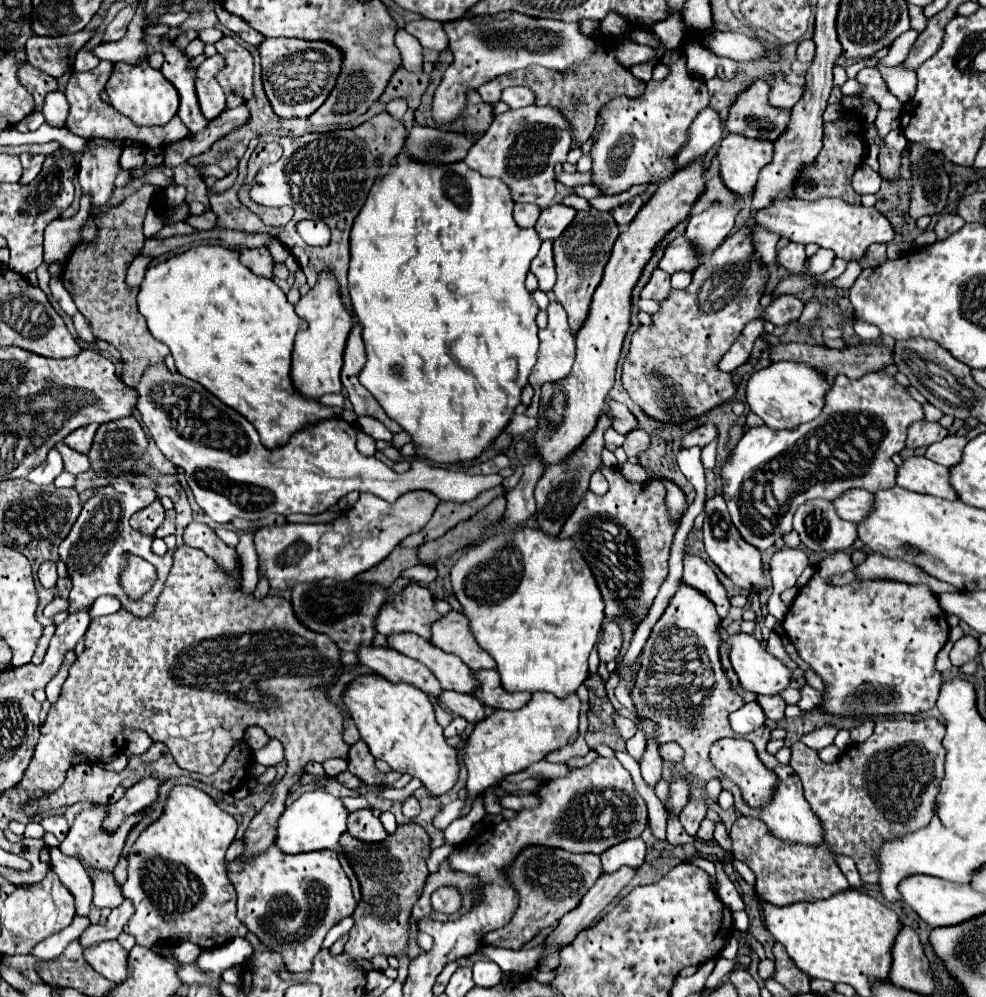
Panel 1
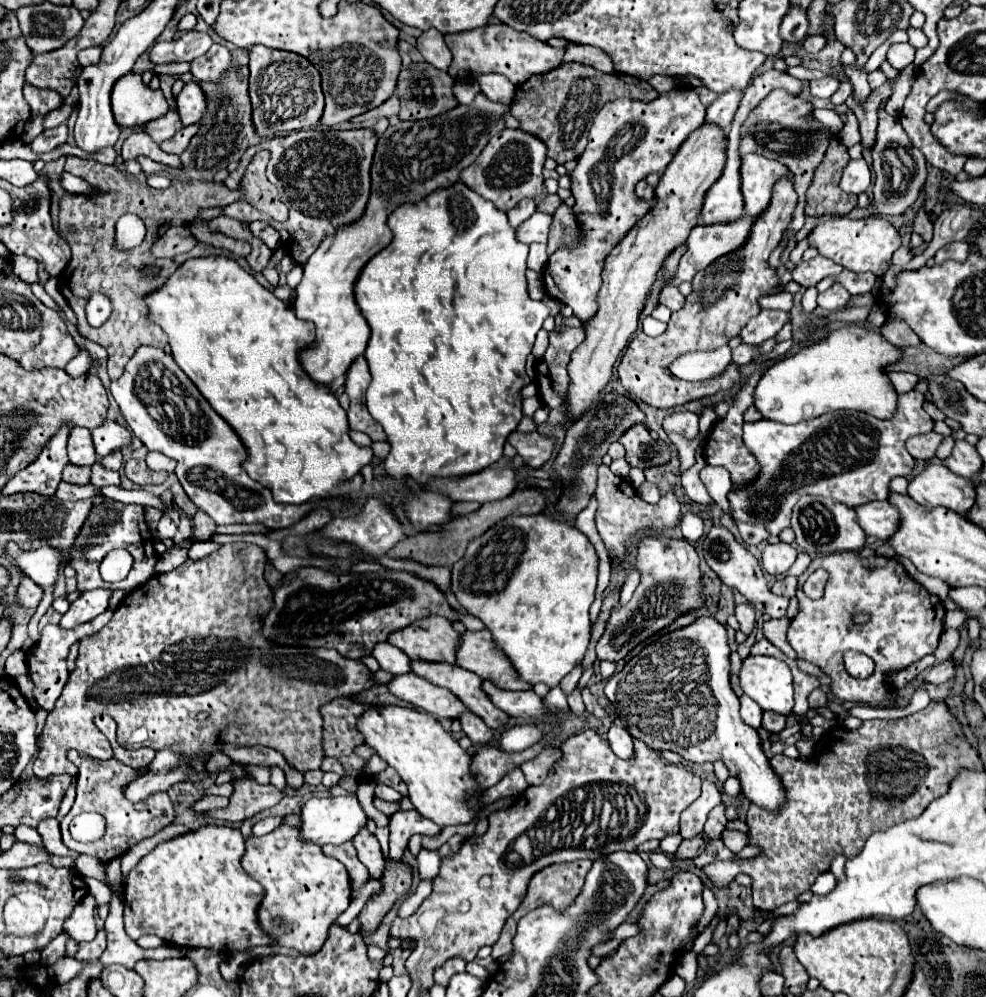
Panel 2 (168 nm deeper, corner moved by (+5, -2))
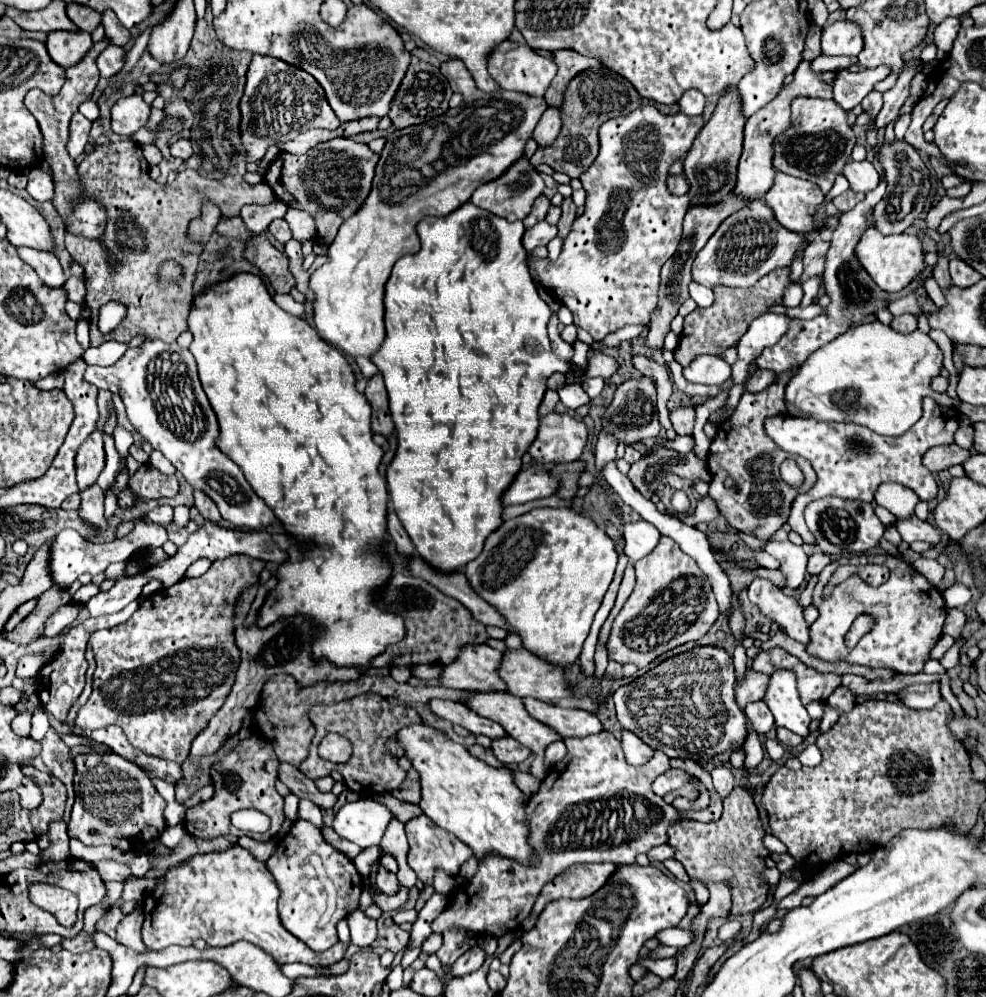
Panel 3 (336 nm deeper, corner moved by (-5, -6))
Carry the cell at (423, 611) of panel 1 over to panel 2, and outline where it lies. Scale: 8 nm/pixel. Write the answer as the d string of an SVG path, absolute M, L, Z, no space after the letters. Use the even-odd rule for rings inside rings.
M428 616L396 634L388 636L388 642L398 646L410 658L428 662L450 662L454 664L454 646L458 632L446 618Z

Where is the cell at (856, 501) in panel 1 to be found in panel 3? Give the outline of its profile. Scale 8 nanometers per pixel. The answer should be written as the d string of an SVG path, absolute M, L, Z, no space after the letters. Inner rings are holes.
M912 516L908 520L902 520L902 522L896 522L896 528L902 534L902 540L906 540L906 542L924 540L924 542L936 546L942 540L942 532L936 526L932 526L928 522L922 522L916 516Z

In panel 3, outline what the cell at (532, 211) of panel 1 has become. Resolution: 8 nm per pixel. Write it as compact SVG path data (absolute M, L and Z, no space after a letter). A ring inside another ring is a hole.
M542 194L542 196L538 196L538 198L536 198L536 202L534 202L534 206L532 206L532 212L522 220L522 222L524 222L524 226L526 226L526 228L532 228L536 222L544 220L544 216L546 216L548 208L550 208L550 200L548 200L544 194Z

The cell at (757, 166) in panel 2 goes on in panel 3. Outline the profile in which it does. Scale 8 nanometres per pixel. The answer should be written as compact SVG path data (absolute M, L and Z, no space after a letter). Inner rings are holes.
M776 172L776 182L764 200L774 210L776 220L792 232L808 234L824 228L824 224L814 222L816 210L824 202L824 194L814 182Z

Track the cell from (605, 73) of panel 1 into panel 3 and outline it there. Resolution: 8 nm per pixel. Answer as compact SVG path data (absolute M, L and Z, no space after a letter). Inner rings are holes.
M604 66L584 70L576 78L572 78L572 82L568 84L564 104L560 108L564 126L562 126L562 132L560 132L558 140L548 148L538 148L530 162L534 166L548 164L556 172L564 172L570 178L580 178L580 174L584 170L588 170L592 166L592 162L596 160L596 156L598 156L598 150L600 150L600 146L598 146L598 128L602 126L602 122L606 122L610 118L626 116L626 114L630 114L636 108L646 106L646 104L654 104L664 114L678 114L680 112L678 104L662 106L662 104L656 104L656 102L650 102L650 100L642 98L626 78L610 72Z

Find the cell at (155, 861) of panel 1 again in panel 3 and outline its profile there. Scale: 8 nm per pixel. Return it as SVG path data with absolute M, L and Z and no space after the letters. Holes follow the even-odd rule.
M234 846L226 852L210 852L210 854L196 854L190 858L184 866L172 868L164 880L164 884L158 884L156 890L144 900L144 928L142 938L146 944L146 950L162 950L166 946L192 946L194 940L204 940L212 948L224 948L238 940L246 940L250 944L260 946L266 954L274 956L278 964L288 962L302 962L310 966L332 966L340 962L346 954L346 948L350 942L336 942L326 952L312 952L304 942L300 942L296 936L292 936L278 918L278 898L280 888L276 886L274 876L268 872L266 864L258 862L248 850L242 846Z

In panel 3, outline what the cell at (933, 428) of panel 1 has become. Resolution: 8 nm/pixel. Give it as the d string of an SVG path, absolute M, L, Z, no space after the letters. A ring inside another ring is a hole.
M956 444L934 446L924 454L924 466L930 472L940 472L940 470L948 470L950 466L964 464L966 458L970 458L970 452L960 448L960 446L956 446Z

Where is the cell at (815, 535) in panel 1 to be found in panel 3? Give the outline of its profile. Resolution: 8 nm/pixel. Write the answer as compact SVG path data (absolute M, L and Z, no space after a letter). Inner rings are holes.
M820 498L808 504L806 508L806 524L812 530L812 534L818 540L818 550L826 552L830 556L852 556L862 554L870 548L874 548L886 526L880 522L880 518L874 514L874 508L860 500L844 500L844 498Z

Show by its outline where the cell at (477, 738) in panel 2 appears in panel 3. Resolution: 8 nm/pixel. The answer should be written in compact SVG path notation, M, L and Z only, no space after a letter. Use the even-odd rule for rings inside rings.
M510 736L492 740L492 752L502 764L520 764L530 756L530 748L524 748Z

